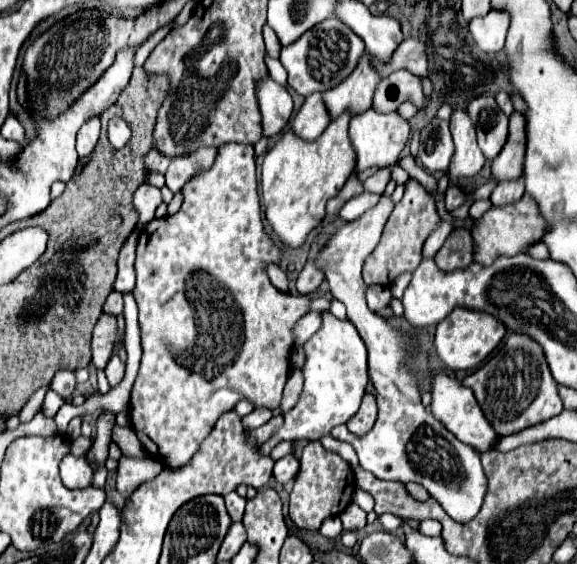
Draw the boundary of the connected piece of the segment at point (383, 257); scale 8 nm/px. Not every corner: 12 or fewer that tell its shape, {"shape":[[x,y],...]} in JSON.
{"shape":[[406,183],[382,239],[364,261],[366,285],[392,285],[422,261],[440,217],[434,197]]}

